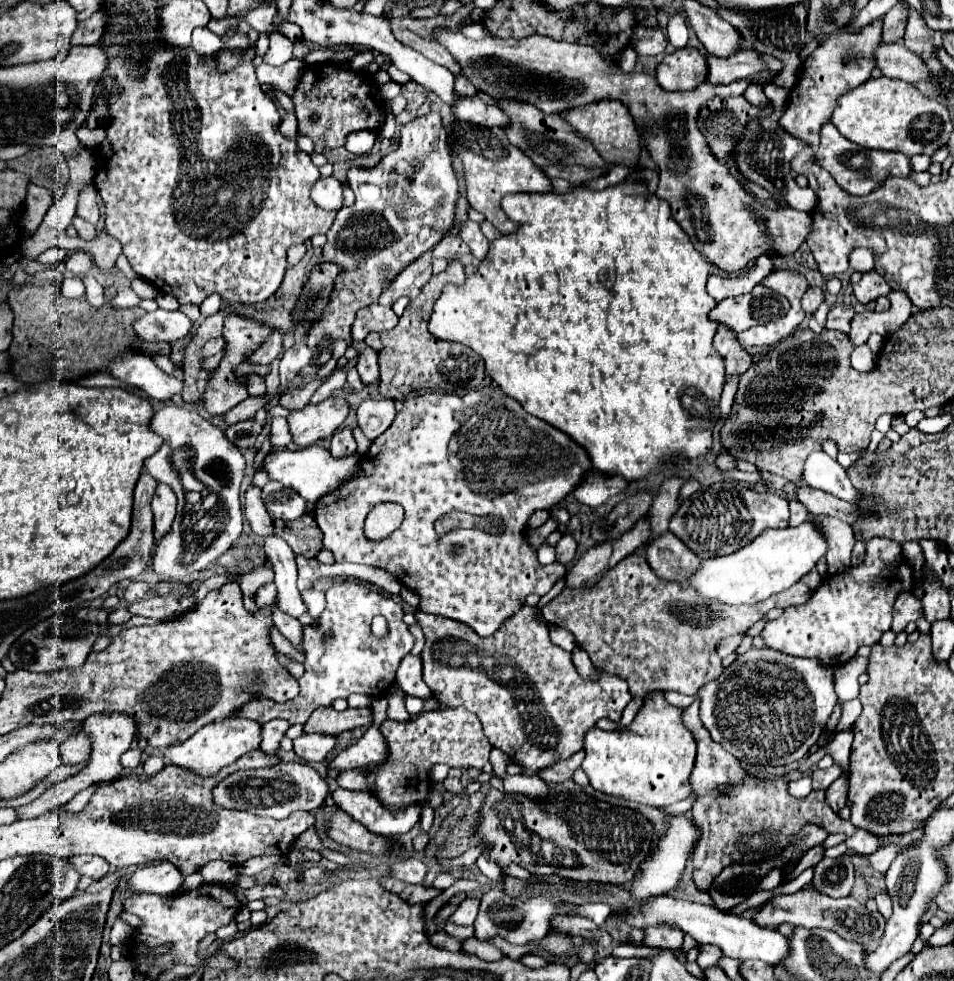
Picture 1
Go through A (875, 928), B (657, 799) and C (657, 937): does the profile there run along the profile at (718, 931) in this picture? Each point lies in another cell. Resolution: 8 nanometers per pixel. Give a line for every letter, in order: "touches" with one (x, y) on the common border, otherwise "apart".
A: touches (763, 926)
B: apart
C: touches (666, 927)

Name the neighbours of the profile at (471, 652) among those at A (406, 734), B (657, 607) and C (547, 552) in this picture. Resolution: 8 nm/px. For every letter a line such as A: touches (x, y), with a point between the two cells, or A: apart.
A: touches (477, 718)
B: touches (619, 676)
C: apart

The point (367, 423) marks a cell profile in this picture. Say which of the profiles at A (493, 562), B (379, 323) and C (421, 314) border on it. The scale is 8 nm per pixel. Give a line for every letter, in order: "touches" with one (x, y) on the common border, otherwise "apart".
A: touches (386, 428)
B: apart
C: touches (386, 398)

